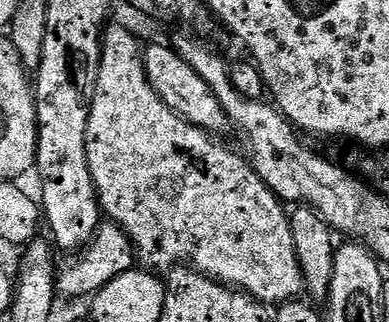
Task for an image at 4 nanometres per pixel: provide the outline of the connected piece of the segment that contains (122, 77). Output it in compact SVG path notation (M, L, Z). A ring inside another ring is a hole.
M111 22L102 32L102 60L98 70L96 81L96 93L90 106L88 117L88 169L92 173L94 188L98 194L98 205L101 214L111 223L118 223L124 229L124 233L134 244L136 259L143 268L155 273L166 273L179 265L189 265L195 271L200 271L209 279L217 279L228 287L246 292L247 295L267 305L287 303L290 299L297 299L303 294L302 270L300 261L296 257L296 245L294 234L290 228L290 217L287 208L281 199L260 181L258 174L245 158L242 159L230 147L217 143L215 136L208 131L201 131L193 127L187 119L175 113L170 106L152 89L152 85L146 76L144 61L142 60L143 44L138 44L138 39L126 27Z

